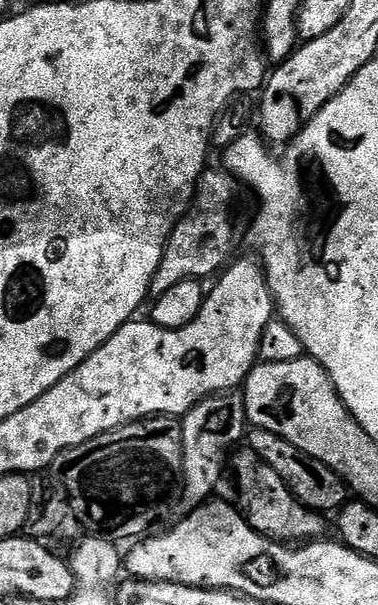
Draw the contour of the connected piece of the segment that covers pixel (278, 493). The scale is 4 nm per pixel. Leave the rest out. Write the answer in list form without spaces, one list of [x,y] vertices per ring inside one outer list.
[[[249,448],[239,449],[234,451],[235,482],[239,485],[238,505],[248,524],[258,534],[263,534],[274,542],[306,544],[312,540],[322,539],[324,515],[318,510],[302,506],[285,484],[285,480],[281,480],[281,476],[277,476],[277,472],[273,472],[273,468],[269,468],[269,464],[261,460],[261,456],[257,456]]]

